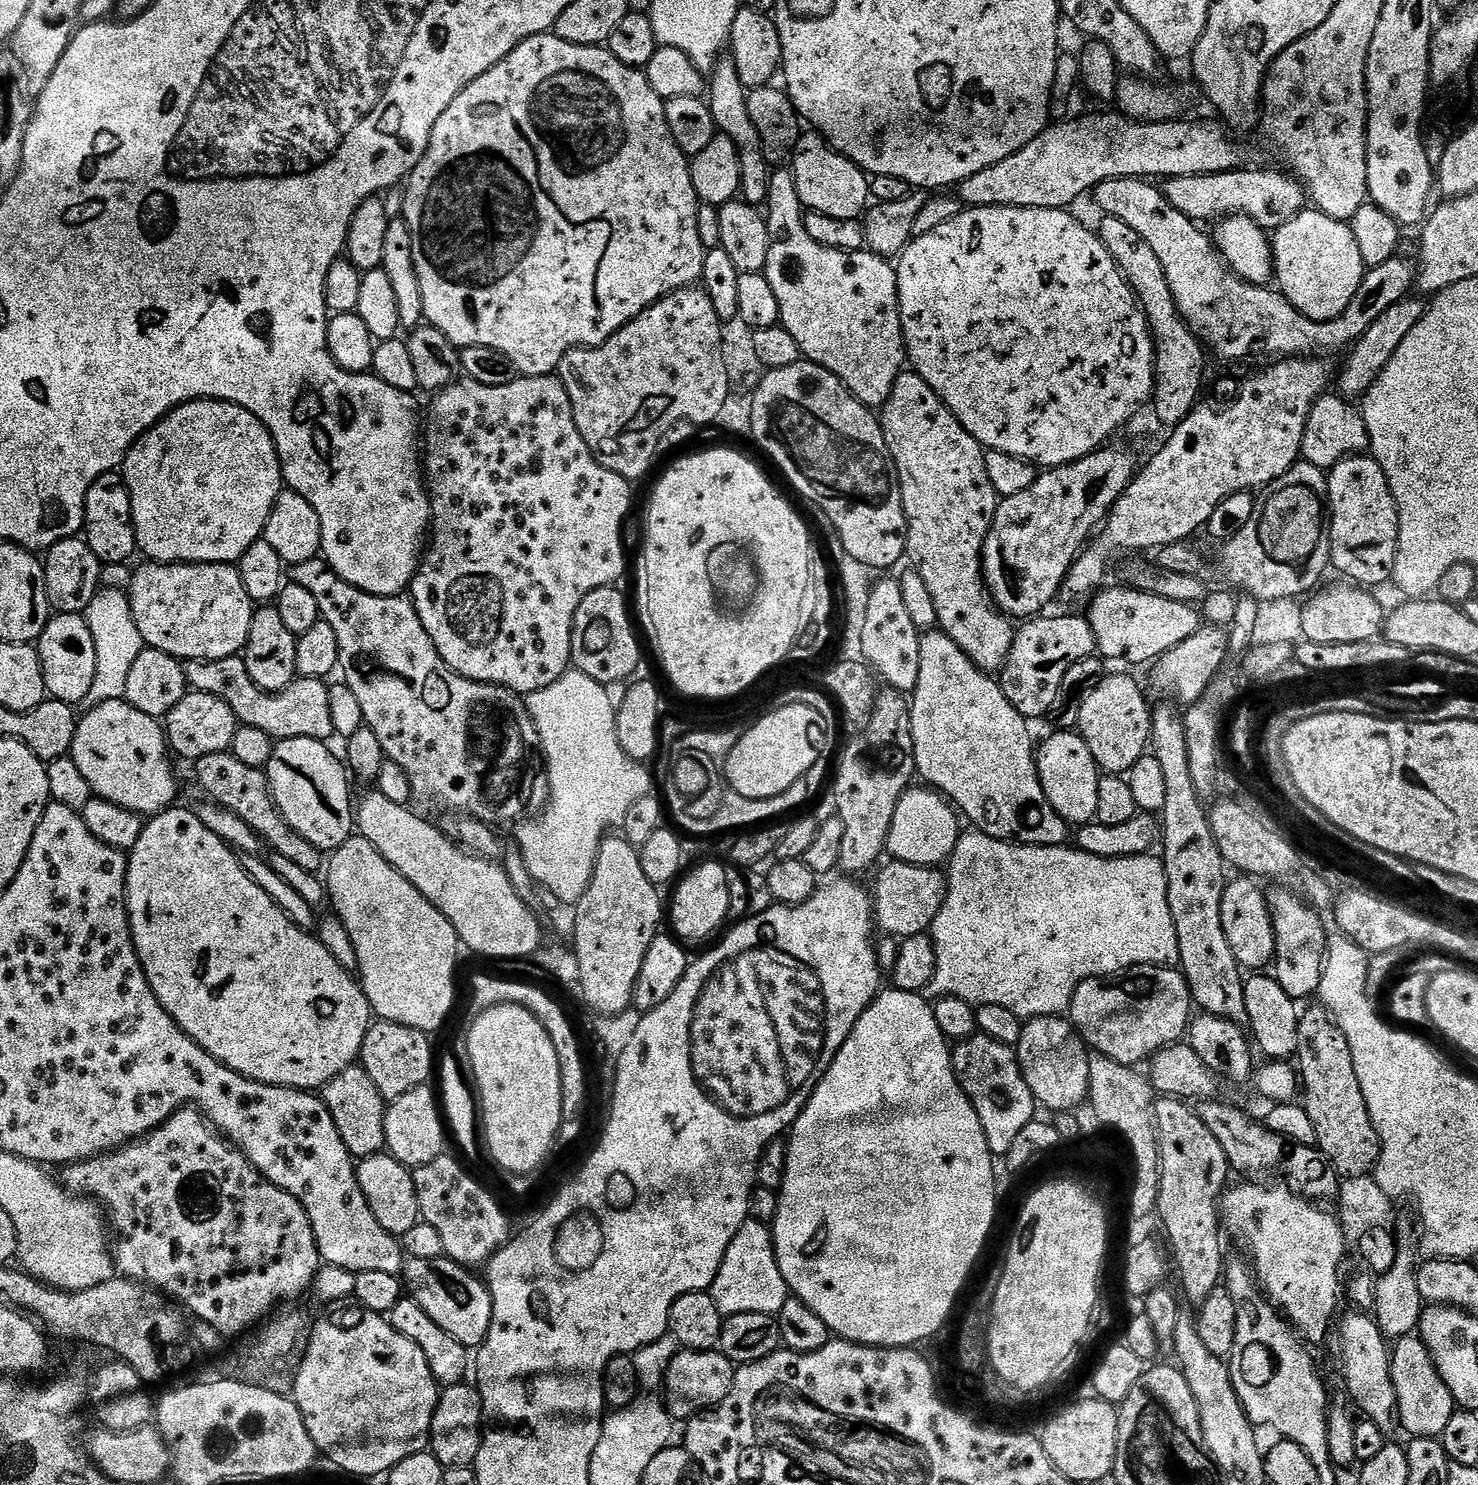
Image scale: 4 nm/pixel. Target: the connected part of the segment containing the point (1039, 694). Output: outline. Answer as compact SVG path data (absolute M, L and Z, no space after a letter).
M1048 616L1029 619L1016 628L1016 637L1010 646L1010 654L998 673L998 683L1002 694L1018 714L1027 718L1047 717L1050 706L1066 670L1074 662L1082 662L1096 652L1096 639L1088 620L1083 616Z

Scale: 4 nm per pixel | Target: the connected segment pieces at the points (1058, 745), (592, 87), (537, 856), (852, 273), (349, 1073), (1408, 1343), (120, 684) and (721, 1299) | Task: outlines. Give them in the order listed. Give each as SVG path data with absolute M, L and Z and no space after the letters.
M1056 730L1051 734L1053 736L1041 748L1039 745L1038 751L1035 753L1038 778L1041 780L1042 790L1050 802L1050 806L1054 806L1056 813L1069 826L1093 823L1096 820L1096 811L1098 810L1098 786L1102 775L1094 762L1094 754L1090 754L1090 746L1086 746L1086 742L1075 731Z
M539 32L526 38L502 62L474 78L446 106L446 114L434 122L426 154L407 177L403 189L402 219L410 230L410 238L414 238L414 270L418 270L418 286L422 286L424 320L442 330L458 349L486 346L498 350L498 354L506 354L520 376L550 376L572 348L596 348L604 344L651 304L679 288L693 287L700 280L706 250L698 238L698 201L690 160L674 142L670 126L666 126L664 102L654 94L647 71L618 62L607 47L571 44L552 32Z
M569 670L565 672L562 678L558 678L558 682L554 682L550 686L546 686L546 690L538 690L537 692L531 692L526 698L526 707L529 716L532 718L532 722L536 727L536 733L540 739L538 745L539 751L542 753L542 764L548 767L548 809L541 814L537 820L532 820L529 824L521 823L520 829L516 832L515 843L519 845L519 848L524 855L525 864L529 868L529 872L532 875L535 883L541 888L550 890L550 894L554 894L560 899L561 905L575 906L580 903L582 894L586 894L586 886L590 886L590 878L594 874L594 866L596 865L596 855L600 849L600 844L603 842L608 828L611 824L614 826L619 825L621 820L626 818L626 812L633 806L634 802L643 796L649 795L653 791L652 789L652 776L647 772L643 763L631 760L622 750L622 746L618 742L618 734L616 733L616 709L610 706L610 698L608 697L608 690L605 685L598 683L594 678L590 678L586 674L575 670Z
M780 166L768 177L768 202L766 205L766 219L768 221L768 233L770 234L770 254L766 254L766 266L763 273L774 290L774 298L778 298L778 310L780 311L779 327L782 327L792 335L794 342L798 342L798 350L803 359L809 360L811 364L822 366L834 374L845 386L850 395L858 402L865 404L867 408L879 410L888 401L890 390L900 373L906 368L906 349L904 346L904 331L900 321L900 307L898 306L898 282L896 281L895 267L885 257L875 256L873 252L861 250L858 252L843 252L834 250L830 246L818 246L810 234L806 234L804 225L804 212L800 207L798 190L794 190L794 178L787 167Z
M359 1066L342 1070L322 1089L322 1099L334 1118L334 1126L338 1126L338 1134L342 1134L342 1142L346 1142L346 1150L354 1158L378 1156L385 1151L384 1114L386 1101L378 1094L378 1086L370 1079L370 1074Z
M1419 1335L1404 1336L1395 1341L1392 1353L1392 1381L1396 1391L1395 1411L1400 1412L1400 1424L1412 1438L1430 1436L1439 1438L1442 1430L1446 1430L1446 1422L1450 1422L1457 1406L1452 1401L1446 1382L1442 1382L1442 1374L1434 1366L1430 1358L1430 1350L1426 1350L1424 1341Z
M101 587L82 615L86 626L90 626L90 635L94 638L94 659L97 660L94 666L94 683L90 686L86 701L87 707L93 708L102 702L123 700L130 670L138 654L142 654L146 647L142 634L138 634L138 625L134 623L127 591Z
M749 1218L741 1226L722 1258L722 1266L718 1266L718 1274L710 1291L714 1306L718 1306L723 1317L734 1314L766 1314L776 1317L780 1313L782 1306L790 1299L790 1293L786 1278L782 1278L782 1270L778 1270L778 1258L769 1225L759 1224L757 1220Z

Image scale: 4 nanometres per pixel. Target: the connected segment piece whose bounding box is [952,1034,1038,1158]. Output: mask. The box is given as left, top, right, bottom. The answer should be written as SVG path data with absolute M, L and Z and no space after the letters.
M977 1034L969 1040L959 1041L952 1048L952 1069L978 1114L978 1122L982 1122L993 1157L1007 1157L1010 1145L1014 1138L1018 1138L1022 1126L1038 1116L1036 1099L1032 1097L1030 1086L1026 1086L1015 1051L1007 1044L994 1042L994 1038Z

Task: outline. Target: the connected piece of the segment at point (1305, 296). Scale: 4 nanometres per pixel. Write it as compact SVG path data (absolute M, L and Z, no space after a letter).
M1302 210L1290 222L1286 222L1271 233L1272 266L1278 291L1297 308L1303 316L1311 320L1333 320L1350 306L1350 298L1362 286L1366 271L1362 254L1358 251L1358 242L1354 242L1351 227L1343 220L1335 220L1315 210Z

